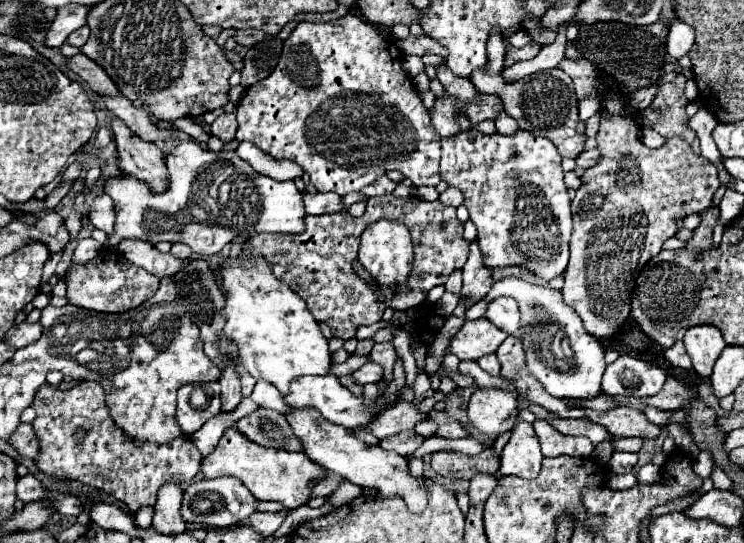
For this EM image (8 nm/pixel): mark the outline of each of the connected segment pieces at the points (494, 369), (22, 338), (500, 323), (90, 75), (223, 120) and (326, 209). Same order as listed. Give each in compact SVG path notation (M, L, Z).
M489 353L489 355L481 357L479 359L479 365L481 365L481 369L485 369L493 377L499 377L499 373L501 373L501 367L499 367L499 361L497 361L497 355L495 353Z
M23 321L23 323L19 323L19 325L15 325L15 327L11 327L7 331L5 343L21 349L21 347L25 347L29 343L35 343L41 337L41 333L43 333L43 329L41 329L41 323L39 321L35 321L35 323Z
M499 297L495 299L489 307L485 317L497 325L501 331L505 331L507 335L513 335L515 339L523 341L523 323L521 323L521 313L519 313L519 305L515 299L509 297Z
M83 53L67 59L67 67L77 73L95 93L99 95L109 95L109 97L117 97L119 91L115 87L113 81L109 81L109 75L89 57L85 57Z
M223 113L211 123L211 135L219 137L223 143L231 143L235 139L237 119L233 113Z
M305 193L303 195L303 203L305 203L305 211L309 215L325 215L325 213L337 213L343 203L341 197L337 193Z

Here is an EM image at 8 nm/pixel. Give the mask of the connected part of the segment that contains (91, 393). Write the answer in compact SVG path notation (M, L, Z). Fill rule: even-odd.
M95 381L67 391L45 383L37 391L31 407L37 411L31 425L39 439L35 465L45 475L81 481L83 485L113 495L127 505L129 513L135 513L141 507L153 507L161 485L189 483L199 473L203 457L189 437L177 437L169 443L145 443L141 455L141 451L113 423L105 391ZM77 431L85 431L85 437L77 439Z

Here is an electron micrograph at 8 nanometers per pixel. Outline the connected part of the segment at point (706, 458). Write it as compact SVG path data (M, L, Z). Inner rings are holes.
M702 450L693 463L694 472L702 478L708 478L712 469L713 459L711 459L711 454L706 450Z

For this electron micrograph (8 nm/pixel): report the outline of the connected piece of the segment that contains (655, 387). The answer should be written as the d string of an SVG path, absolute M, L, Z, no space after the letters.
M623 355L615 363L607 365L603 373L603 391L607 395L621 397L645 397L655 395L665 385L667 373L651 363Z

